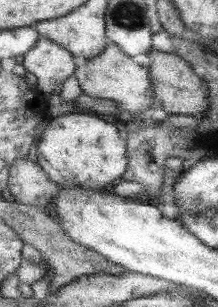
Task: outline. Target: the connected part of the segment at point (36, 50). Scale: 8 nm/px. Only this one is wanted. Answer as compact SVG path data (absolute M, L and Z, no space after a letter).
M40 38L37 44L24 54L24 68L37 78L39 92L50 95L59 89L67 78L78 69L74 54L53 39Z

